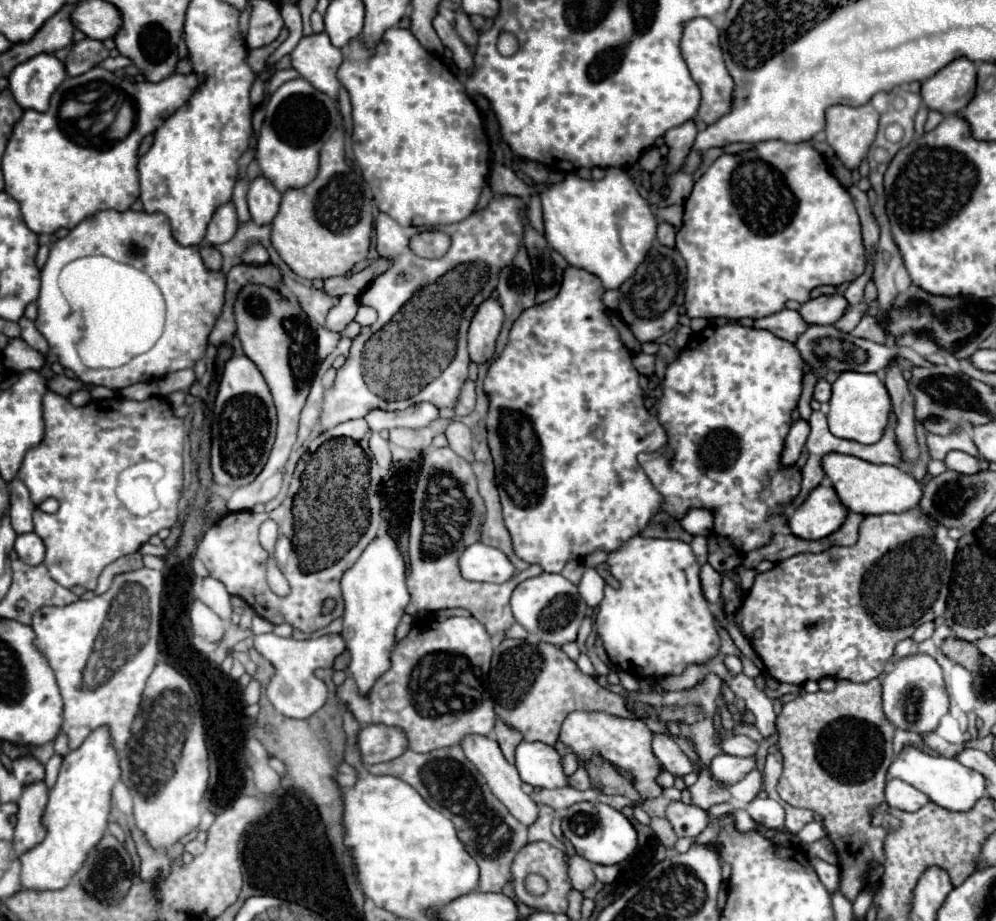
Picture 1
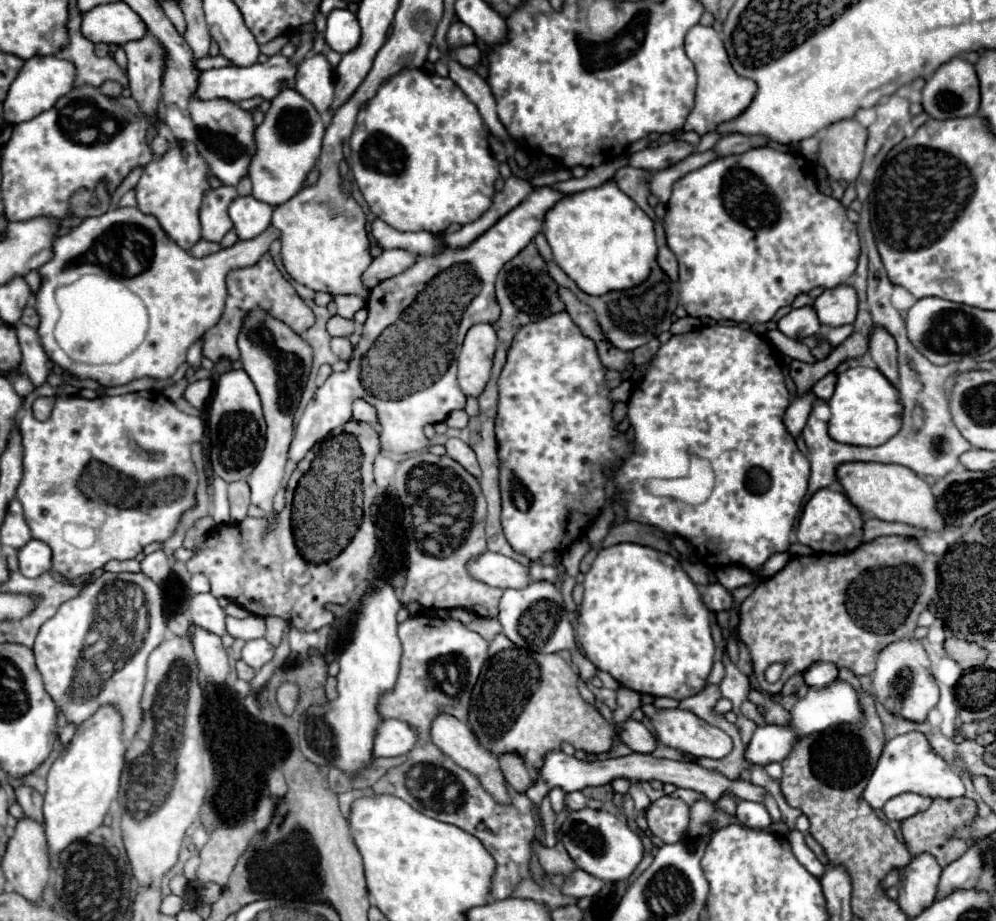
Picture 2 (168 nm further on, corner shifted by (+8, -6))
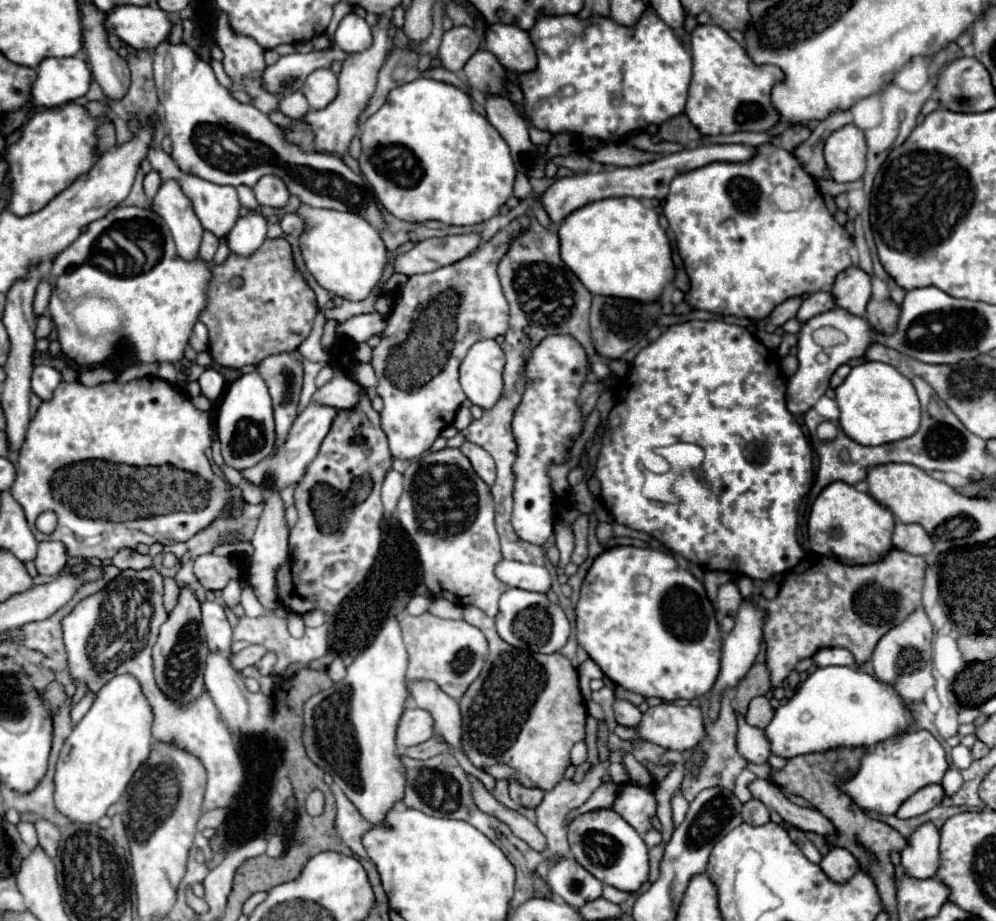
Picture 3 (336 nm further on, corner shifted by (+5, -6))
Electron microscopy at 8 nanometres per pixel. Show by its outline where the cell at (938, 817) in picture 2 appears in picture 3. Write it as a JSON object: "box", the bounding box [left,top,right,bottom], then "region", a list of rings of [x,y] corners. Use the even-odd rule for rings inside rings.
{"box":[941,770,963,796],"region":[[[947,770],[947,774],[943,776],[943,782],[941,782],[947,796],[955,794],[961,788],[961,784],[963,784],[963,778],[961,778],[961,774],[957,770]]]}

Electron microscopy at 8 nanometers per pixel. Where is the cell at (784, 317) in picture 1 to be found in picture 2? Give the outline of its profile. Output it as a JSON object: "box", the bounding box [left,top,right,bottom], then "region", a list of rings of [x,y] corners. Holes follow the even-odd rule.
{"box":[778,306,820,340],"region":[[[804,306],[804,308],[792,310],[782,320],[778,320],[778,330],[782,334],[786,334],[788,338],[802,340],[802,338],[808,338],[812,334],[818,334],[820,332],[820,322],[818,322],[818,316],[816,316],[814,308]]]}

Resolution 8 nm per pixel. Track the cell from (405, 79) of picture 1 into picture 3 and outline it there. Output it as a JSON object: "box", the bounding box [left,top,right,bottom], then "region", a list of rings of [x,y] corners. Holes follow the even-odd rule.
{"box":[361,78,515,226],"region":[[[417,78],[395,88],[385,106],[381,106],[363,124],[361,134],[361,172],[373,186],[379,202],[393,216],[407,222],[439,220],[453,226],[479,224],[493,218],[499,208],[513,196],[515,164],[507,142],[499,138],[499,132],[477,114],[471,106],[471,98],[445,82],[431,78]]]}

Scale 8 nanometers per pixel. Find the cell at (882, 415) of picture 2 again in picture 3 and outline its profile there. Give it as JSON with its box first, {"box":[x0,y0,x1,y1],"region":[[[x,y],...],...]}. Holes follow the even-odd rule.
{"box":[835,362,921,446],"region":[[[863,362],[835,388],[835,400],[841,410],[843,432],[863,446],[881,446],[909,438],[919,428],[921,406],[915,388],[895,366],[883,362]]]}

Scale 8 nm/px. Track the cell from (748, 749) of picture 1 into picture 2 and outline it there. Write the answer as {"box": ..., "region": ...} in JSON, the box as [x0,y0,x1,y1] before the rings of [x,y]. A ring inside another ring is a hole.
{"box":[644,706,732,758],"region":[[[646,706],[644,714],[654,720],[654,728],[658,734],[658,740],[666,746],[672,746],[684,754],[692,754],[696,758],[724,758],[732,752],[732,740],[728,738],[726,732],[722,732],[720,728],[714,728],[710,724],[706,724],[704,720],[700,720],[696,714],[688,712],[688,710],[658,710],[654,706]]]}

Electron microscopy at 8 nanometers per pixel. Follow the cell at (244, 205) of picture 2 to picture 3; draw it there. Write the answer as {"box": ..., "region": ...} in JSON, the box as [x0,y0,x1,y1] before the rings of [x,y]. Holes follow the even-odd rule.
{"box":[227,210,267,258],"region":[[[251,210],[247,216],[239,218],[231,228],[231,232],[227,234],[229,250],[237,256],[247,258],[255,254],[255,250],[259,250],[259,246],[265,240],[265,234],[267,234],[267,220]]]}

